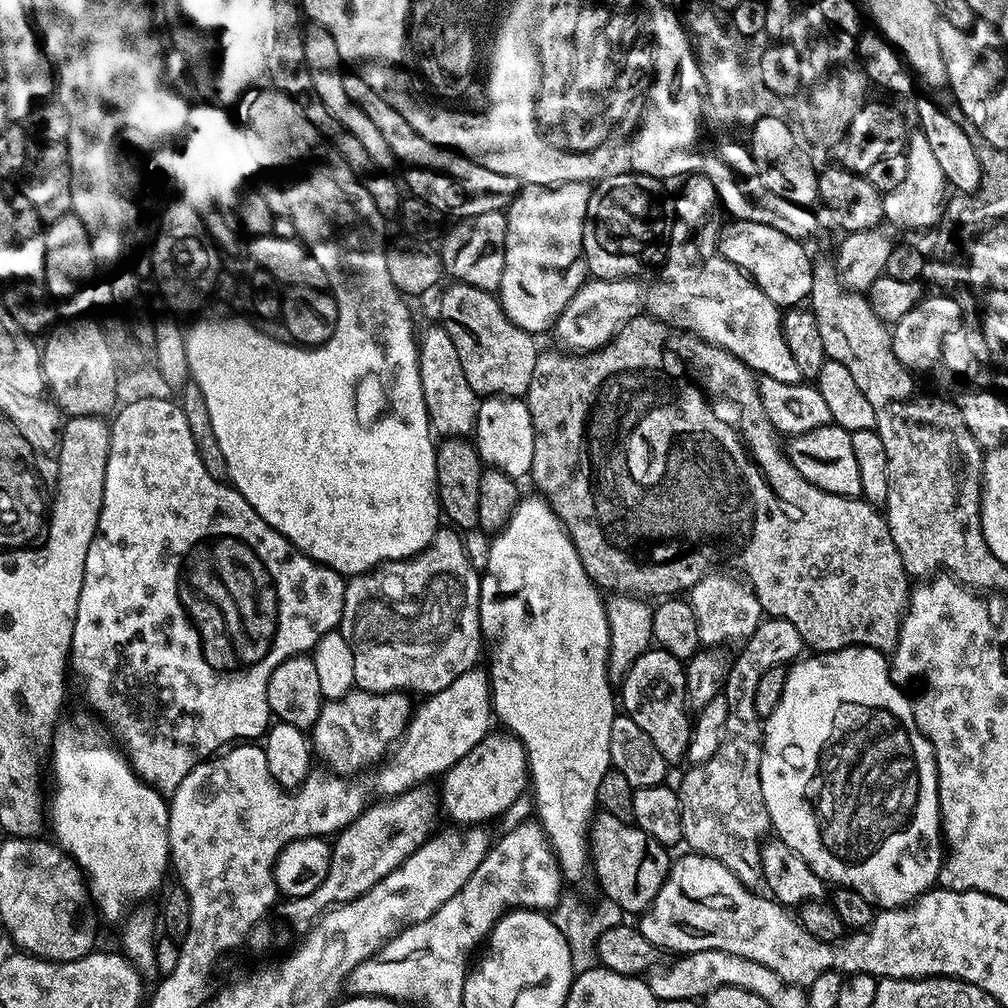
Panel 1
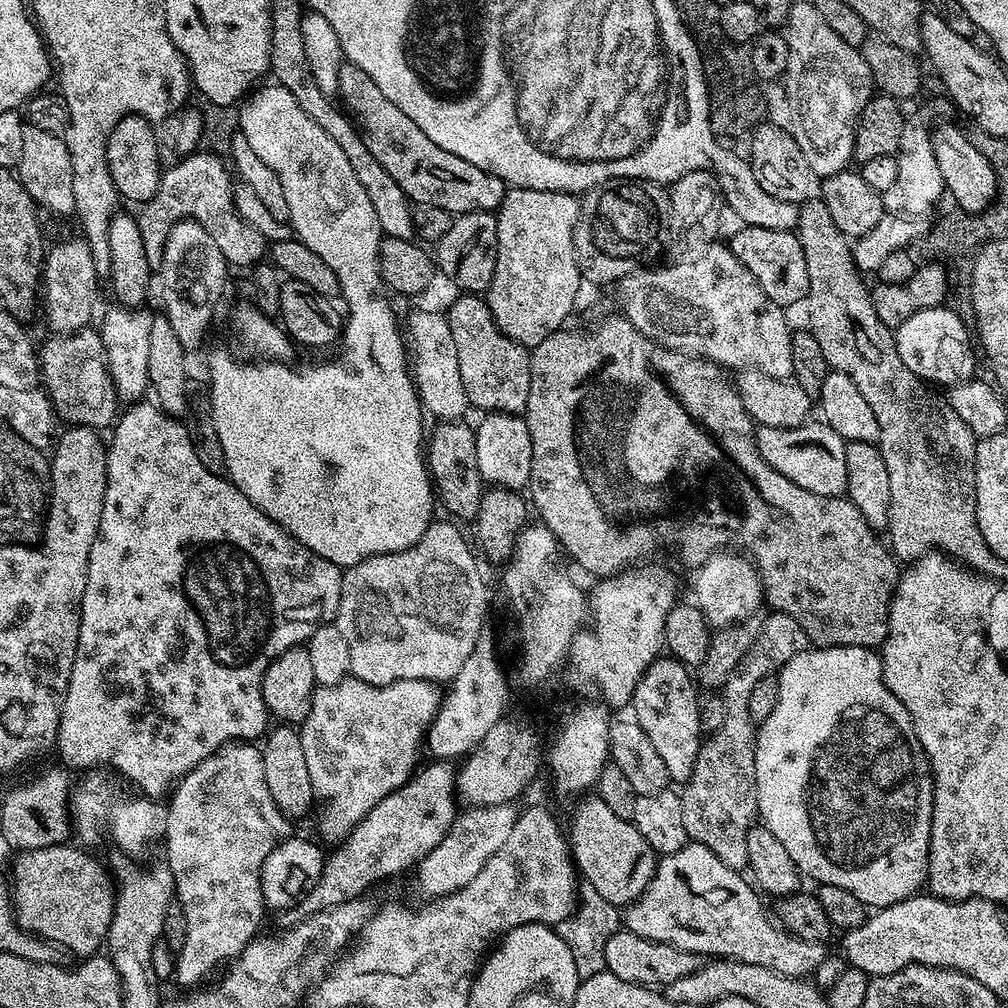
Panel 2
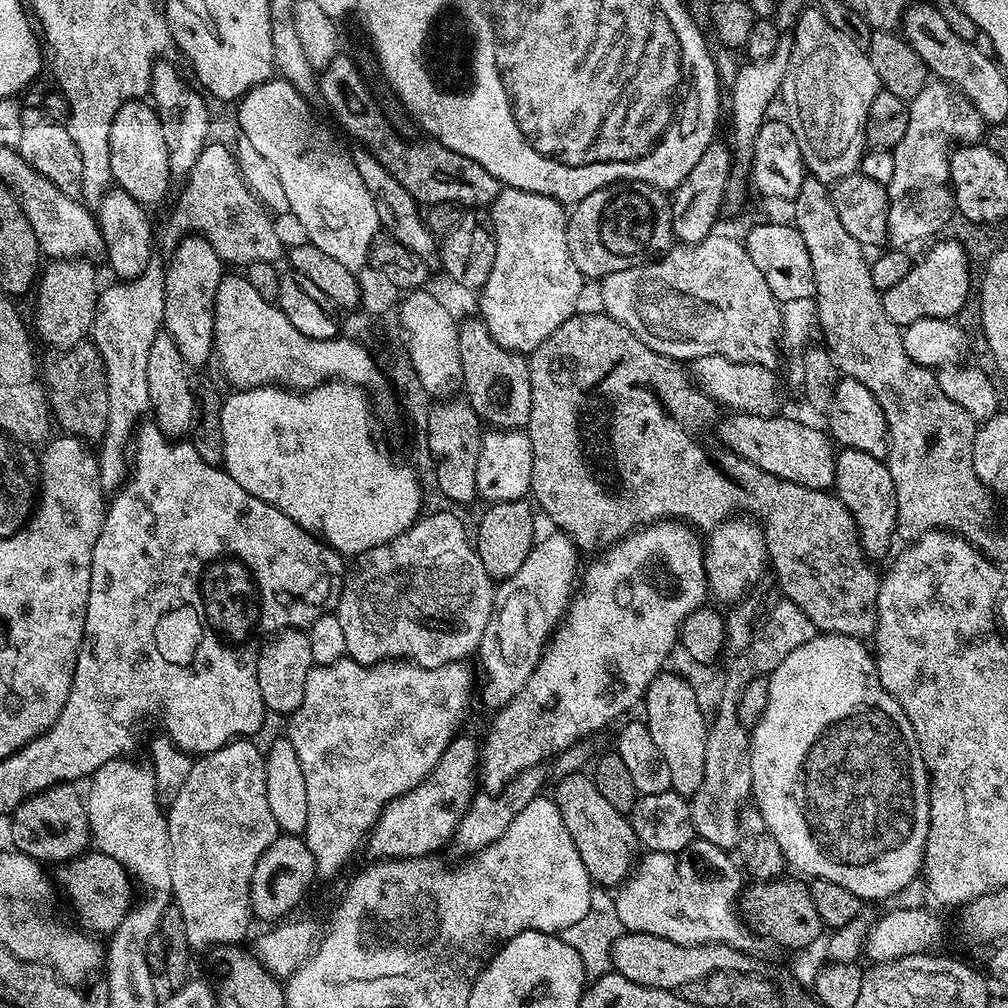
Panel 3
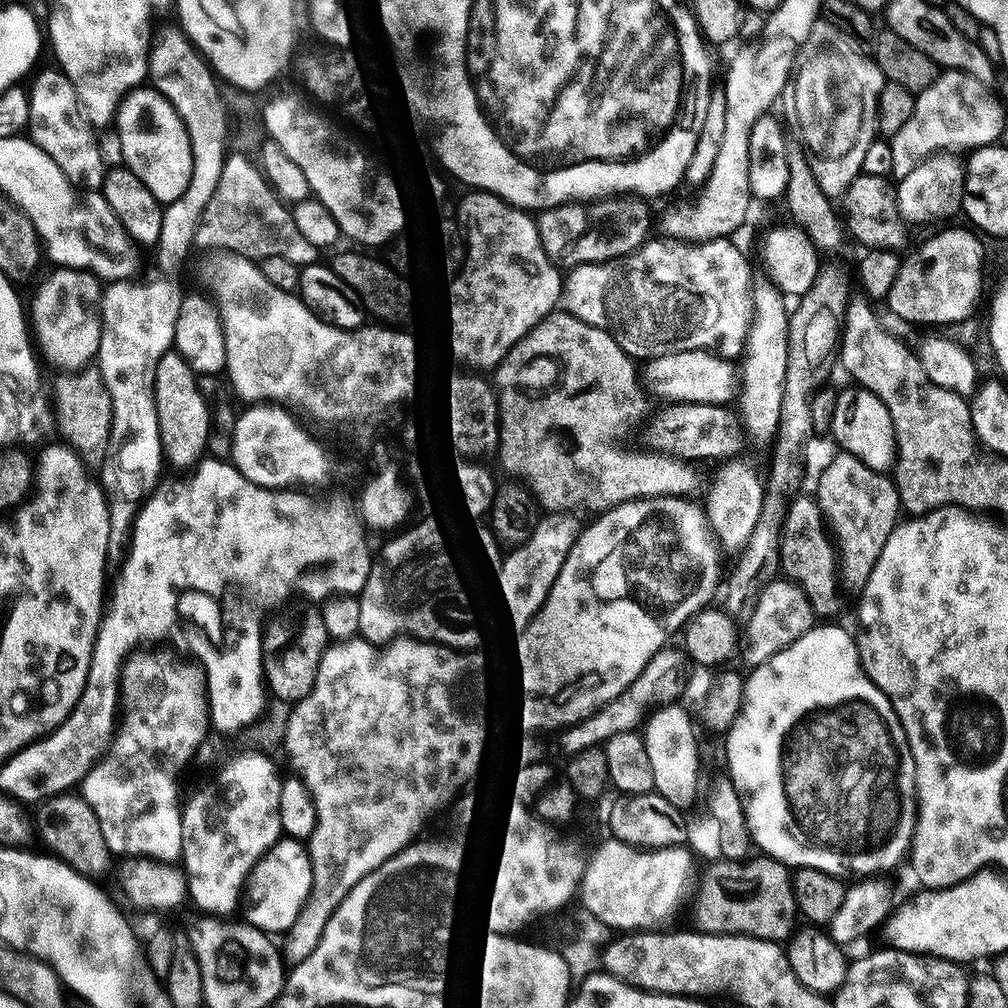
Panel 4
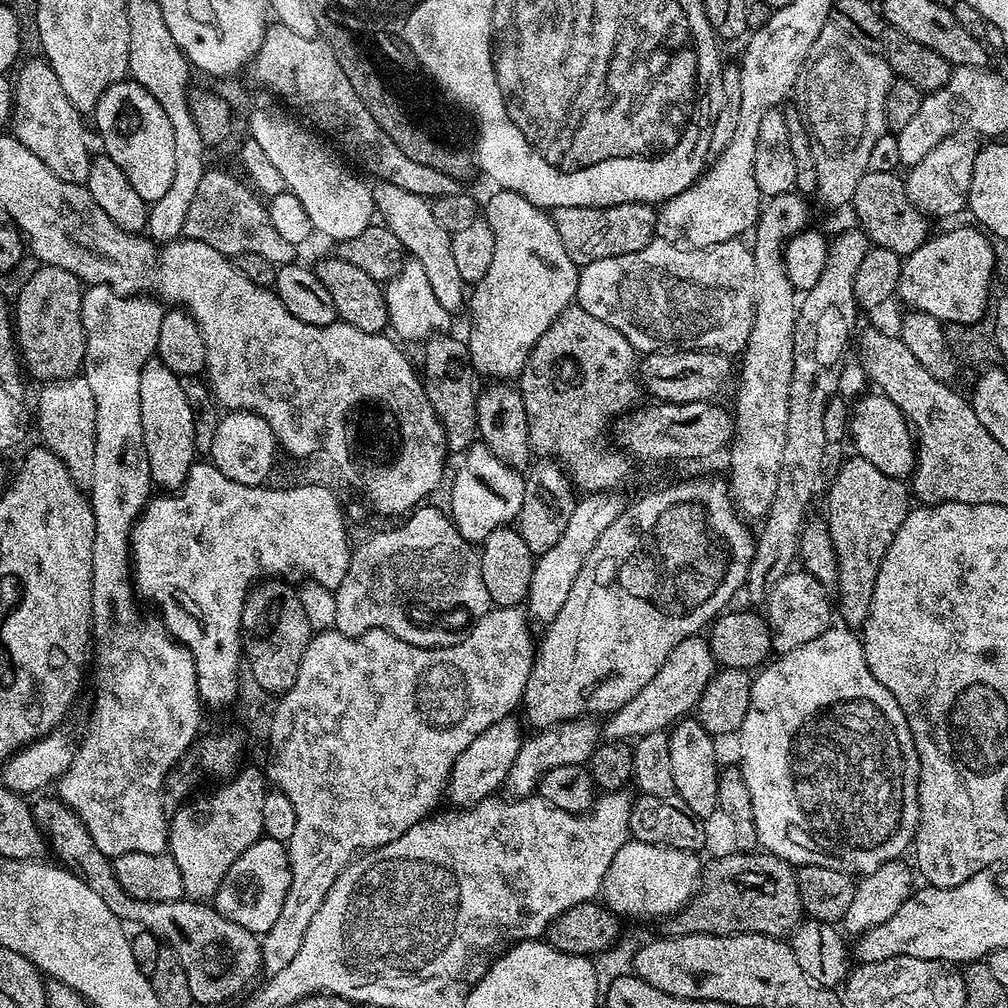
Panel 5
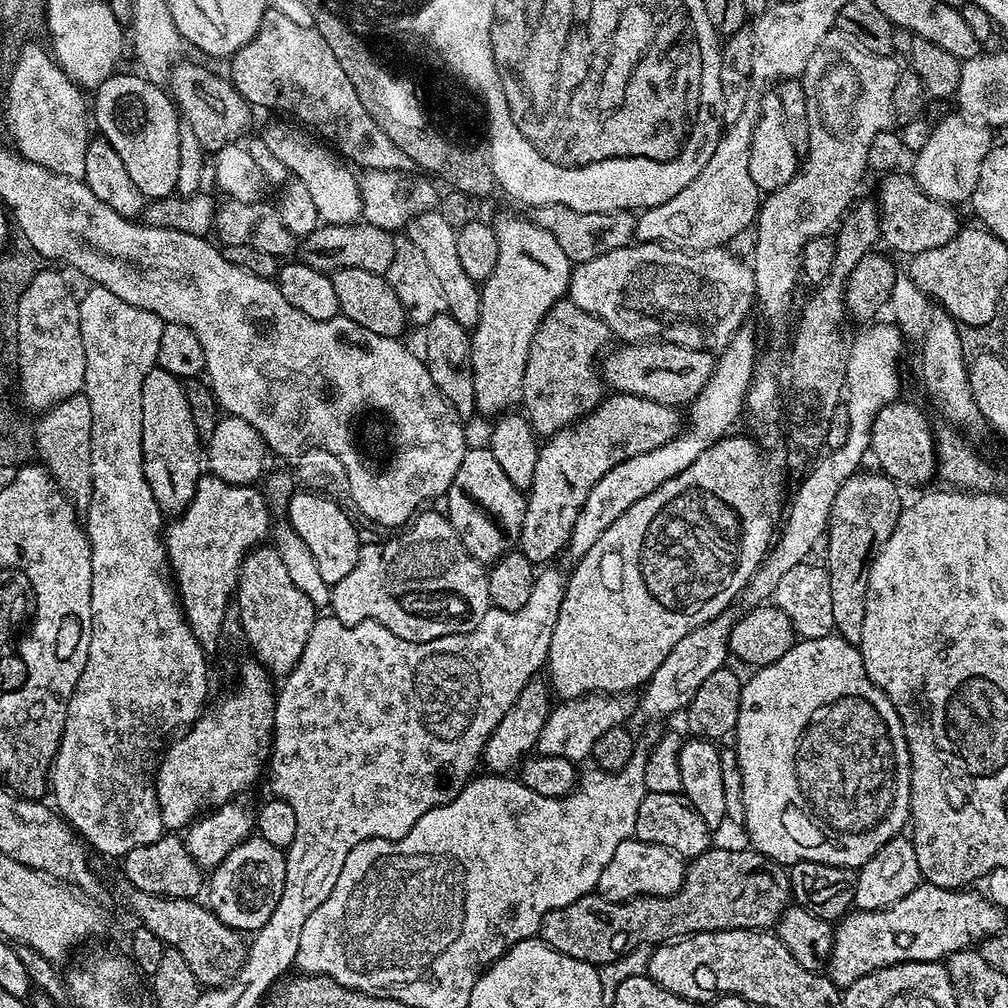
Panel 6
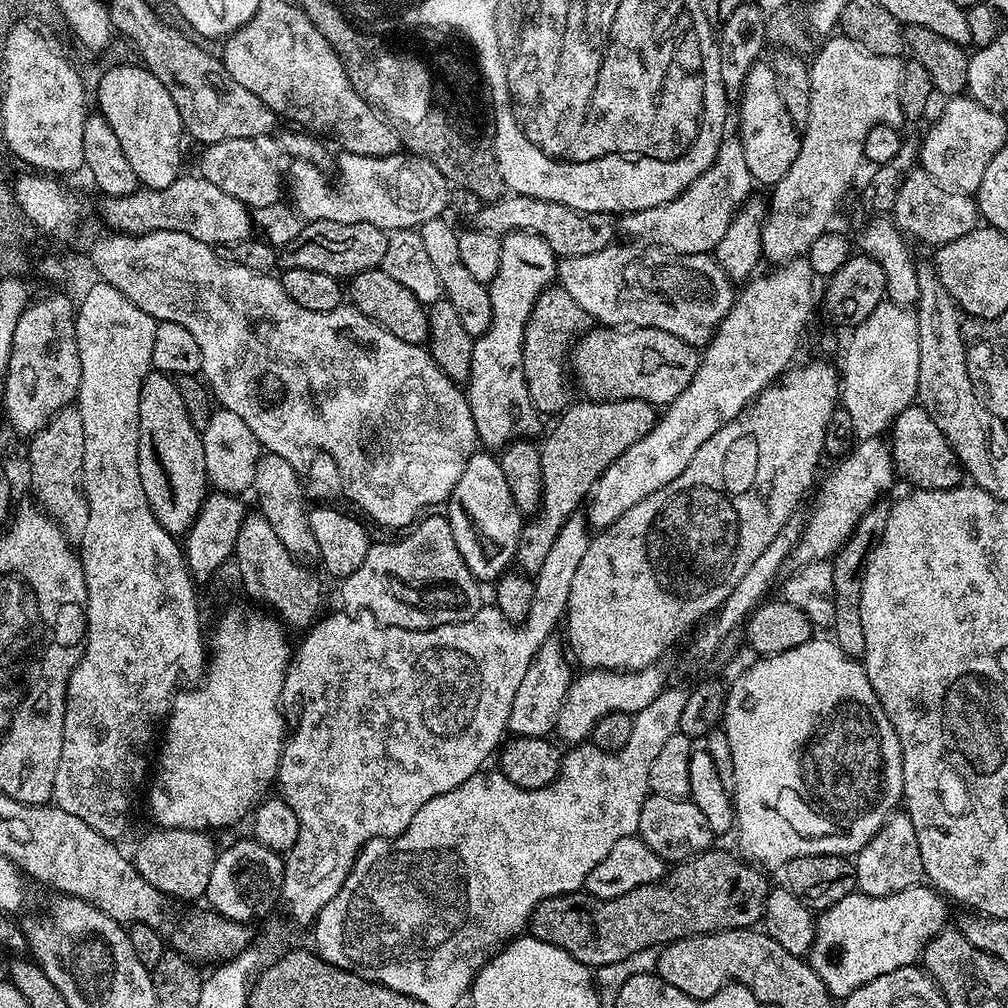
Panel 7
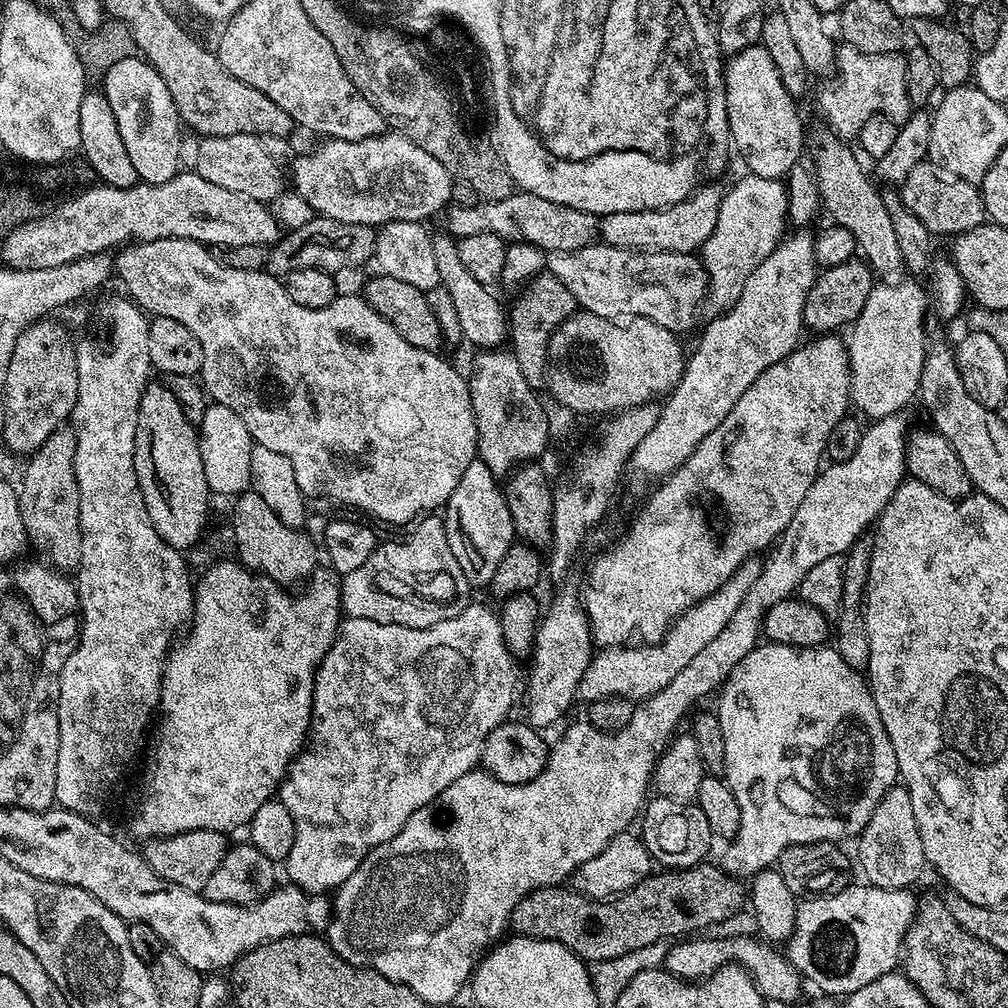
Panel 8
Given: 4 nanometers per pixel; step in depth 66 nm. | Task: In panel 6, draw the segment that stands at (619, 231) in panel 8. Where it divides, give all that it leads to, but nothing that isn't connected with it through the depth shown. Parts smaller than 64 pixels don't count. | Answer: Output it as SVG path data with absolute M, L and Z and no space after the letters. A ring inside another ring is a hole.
M749 102L742 111L742 116L733 124L725 127L714 154L710 154L710 162L698 170L698 178L686 186L686 190L678 190L674 198L662 202L653 208L643 209L636 217L635 239L645 244L667 244L669 248L705 252L707 248L722 248L731 245L731 240L739 232L753 227L756 213L760 211L762 193L754 186L754 178L750 178L750 142L754 134L754 126L760 117L760 105Z

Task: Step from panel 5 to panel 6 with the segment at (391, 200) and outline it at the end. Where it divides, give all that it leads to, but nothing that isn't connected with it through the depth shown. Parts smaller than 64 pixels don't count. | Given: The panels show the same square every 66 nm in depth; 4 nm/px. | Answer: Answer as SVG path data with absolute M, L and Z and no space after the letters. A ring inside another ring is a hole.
M429 210L418 214L406 227L407 243L418 246L422 254L426 257L426 262L430 265L430 270L438 277L438 282L442 286L442 294L446 298L446 311L449 316L458 322L458 326L466 329L473 329L478 322L478 314L482 314L482 302L480 301L481 285L472 280L458 259L458 238L454 226L442 218L438 210Z

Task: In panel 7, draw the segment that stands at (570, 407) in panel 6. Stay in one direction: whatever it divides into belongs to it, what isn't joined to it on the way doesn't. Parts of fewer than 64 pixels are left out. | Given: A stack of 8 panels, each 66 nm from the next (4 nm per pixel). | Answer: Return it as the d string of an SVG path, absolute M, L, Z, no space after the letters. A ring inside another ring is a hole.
M559 286L547 288L534 302L534 310L524 327L522 366L530 398L537 412L559 414L568 407L573 399L574 388L566 375L566 361L574 341L583 336L593 324L586 310L582 310L582 306L578 306L578 302L574 302L574 298L570 298L570 294L566 294L566 290Z

